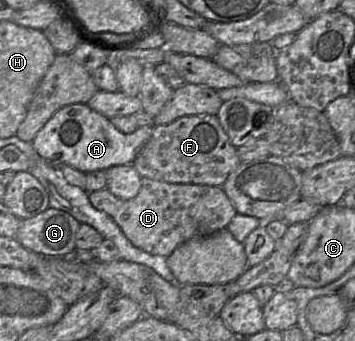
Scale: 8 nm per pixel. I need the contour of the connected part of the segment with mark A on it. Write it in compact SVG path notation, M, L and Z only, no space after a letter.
M71 104L56 111L32 141L36 152L48 162L65 163L84 173L107 170L116 165L133 164L150 139L154 125L139 127L131 134L119 131L106 116L87 104Z

